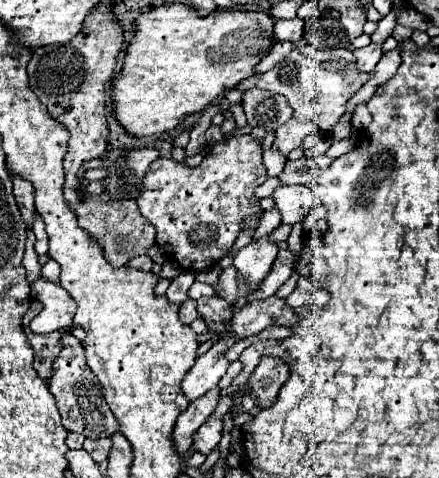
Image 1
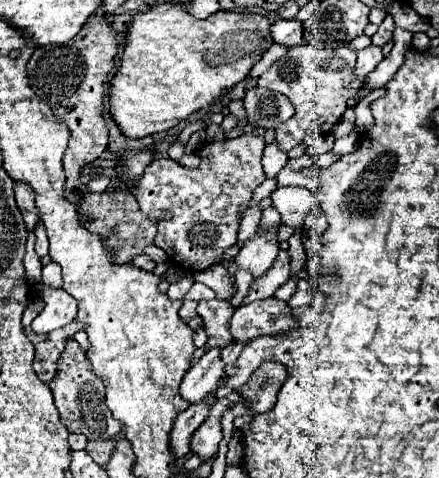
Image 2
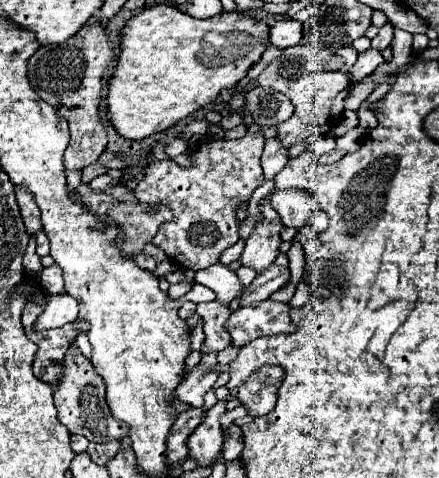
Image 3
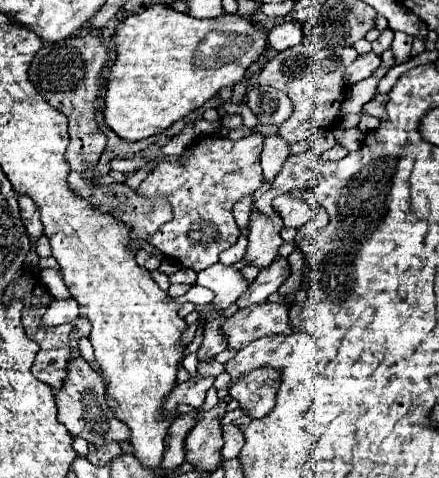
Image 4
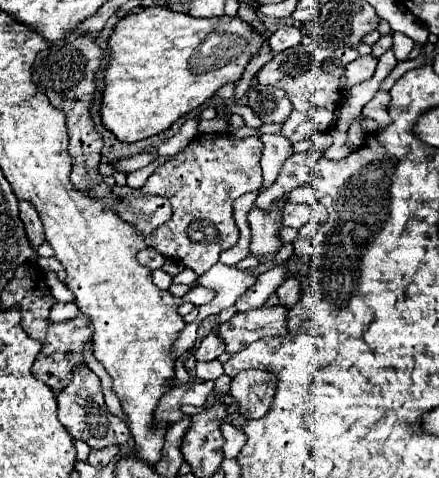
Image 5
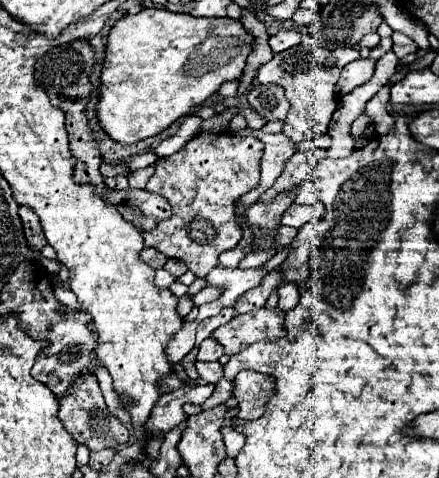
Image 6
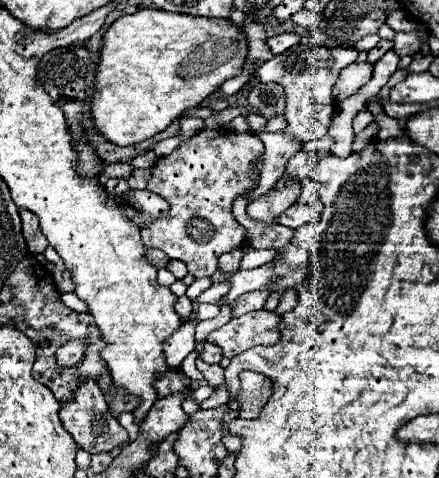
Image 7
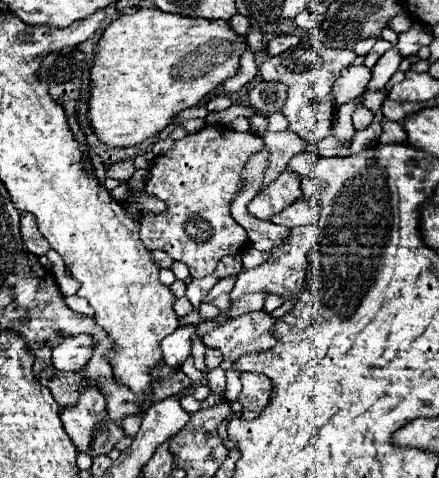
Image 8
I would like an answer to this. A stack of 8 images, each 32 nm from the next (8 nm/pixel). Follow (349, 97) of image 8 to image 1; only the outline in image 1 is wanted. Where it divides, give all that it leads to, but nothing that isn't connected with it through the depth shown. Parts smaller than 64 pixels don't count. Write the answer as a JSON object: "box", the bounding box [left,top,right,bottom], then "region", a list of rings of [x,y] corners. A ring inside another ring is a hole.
{"box":[354,44,382,72],"region":[[[370,44],[366,48],[354,50],[354,54],[356,54],[358,72],[372,72],[382,58],[382,48],[380,48],[380,44]]]}

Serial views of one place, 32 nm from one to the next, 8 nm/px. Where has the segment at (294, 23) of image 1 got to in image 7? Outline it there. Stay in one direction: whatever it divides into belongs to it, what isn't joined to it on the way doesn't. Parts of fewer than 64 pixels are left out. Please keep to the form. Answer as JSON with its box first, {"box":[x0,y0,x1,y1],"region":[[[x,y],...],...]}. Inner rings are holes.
{"box":[268,32,300,54],"region":[[[284,32],[284,34],[278,34],[278,36],[274,36],[274,38],[270,38],[268,40],[268,46],[270,46],[270,52],[272,54],[282,54],[284,50],[288,50],[290,46],[294,46],[294,44],[298,44],[300,42],[300,36],[298,34],[294,34],[294,32]]]}

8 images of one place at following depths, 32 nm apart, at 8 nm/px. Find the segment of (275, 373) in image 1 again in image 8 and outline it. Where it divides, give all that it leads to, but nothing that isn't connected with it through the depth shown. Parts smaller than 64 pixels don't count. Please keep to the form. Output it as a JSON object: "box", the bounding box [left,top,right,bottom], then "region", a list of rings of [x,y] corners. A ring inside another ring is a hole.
{"box":[238,372,274,420],"region":[[[242,372],[240,380],[242,380],[242,392],[238,396],[238,402],[242,404],[242,418],[252,420],[260,416],[260,412],[268,406],[274,392],[274,384],[268,376],[252,372]]]}

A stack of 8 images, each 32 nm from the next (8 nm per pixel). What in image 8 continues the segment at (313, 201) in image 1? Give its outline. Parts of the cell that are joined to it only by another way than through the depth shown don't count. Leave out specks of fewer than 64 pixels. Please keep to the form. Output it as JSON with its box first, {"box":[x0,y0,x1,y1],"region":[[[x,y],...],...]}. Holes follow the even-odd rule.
{"box":[272,198,316,228],"region":[[[300,198],[294,204],[290,204],[288,208],[284,208],[284,212],[278,212],[278,216],[272,216],[272,222],[286,226],[286,228],[294,228],[294,226],[302,226],[302,224],[314,224],[316,214],[312,212],[310,202]]]}

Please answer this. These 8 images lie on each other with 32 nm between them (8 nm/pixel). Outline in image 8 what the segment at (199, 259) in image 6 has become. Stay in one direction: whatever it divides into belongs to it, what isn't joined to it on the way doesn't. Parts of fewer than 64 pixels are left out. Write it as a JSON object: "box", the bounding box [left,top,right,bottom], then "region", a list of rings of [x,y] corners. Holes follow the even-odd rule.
{"box":[140,126,264,278],"region":[[[204,126],[202,130],[188,134],[182,140],[176,140],[166,154],[156,156],[150,166],[150,178],[144,190],[146,194],[160,198],[166,204],[166,210],[160,214],[144,216],[140,224],[140,240],[144,242],[144,246],[150,252],[164,250],[174,260],[184,262],[190,268],[192,278],[204,278],[212,274],[220,258],[242,252],[248,244],[248,236],[246,236],[246,230],[230,216],[230,200],[240,188],[240,172],[244,164],[252,154],[260,152],[262,148],[264,148],[262,138],[252,132],[236,132],[222,126]]]}

